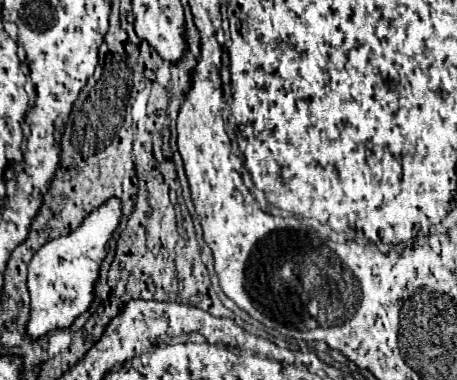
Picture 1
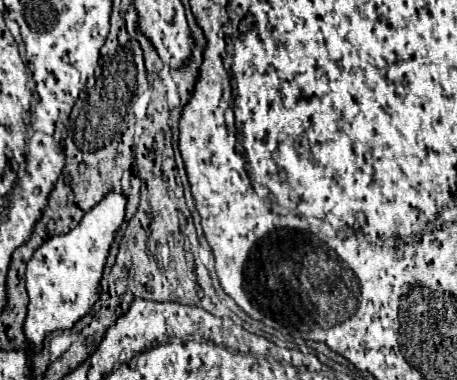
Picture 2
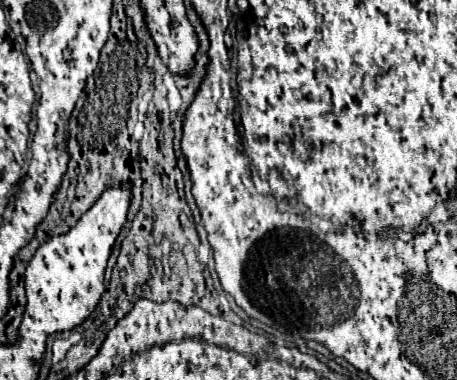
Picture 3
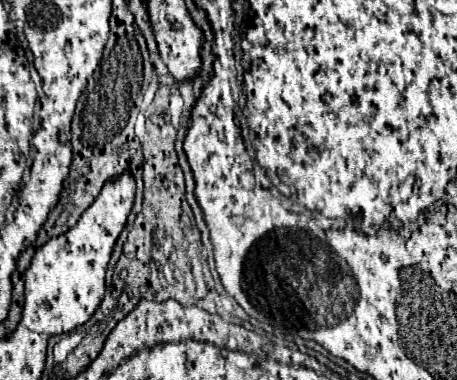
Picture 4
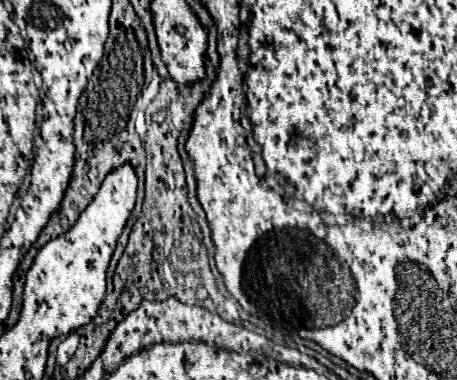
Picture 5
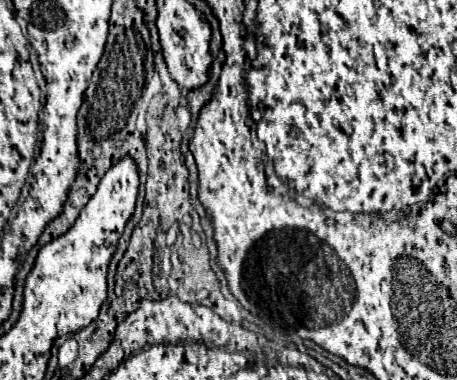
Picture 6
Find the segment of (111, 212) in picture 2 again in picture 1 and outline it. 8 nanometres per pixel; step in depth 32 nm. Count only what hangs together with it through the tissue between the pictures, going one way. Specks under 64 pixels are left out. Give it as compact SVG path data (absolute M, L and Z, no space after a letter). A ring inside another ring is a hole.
M112 198L98 210L94 210L78 230L68 236L50 240L32 258L28 266L28 290L30 290L30 322L28 334L42 338L50 330L68 328L76 316L88 310L92 304L92 290L98 278L98 268L106 256L106 244L120 222L120 200Z

